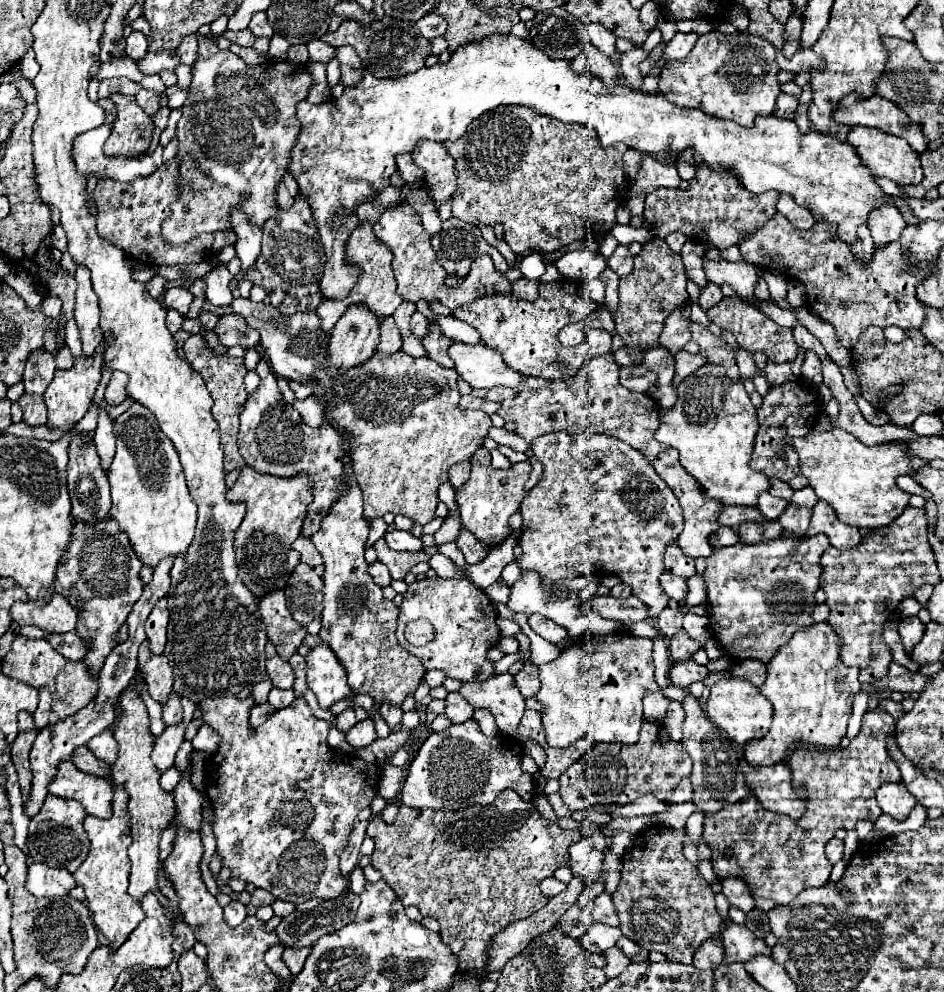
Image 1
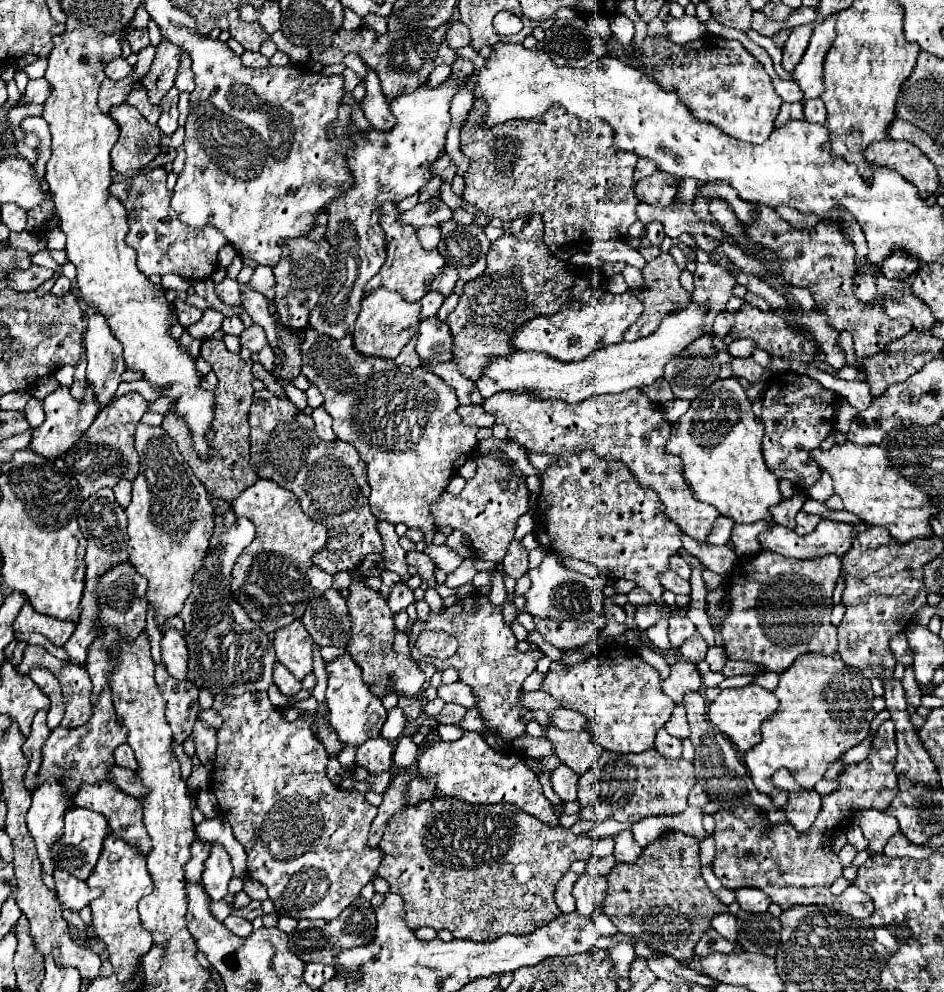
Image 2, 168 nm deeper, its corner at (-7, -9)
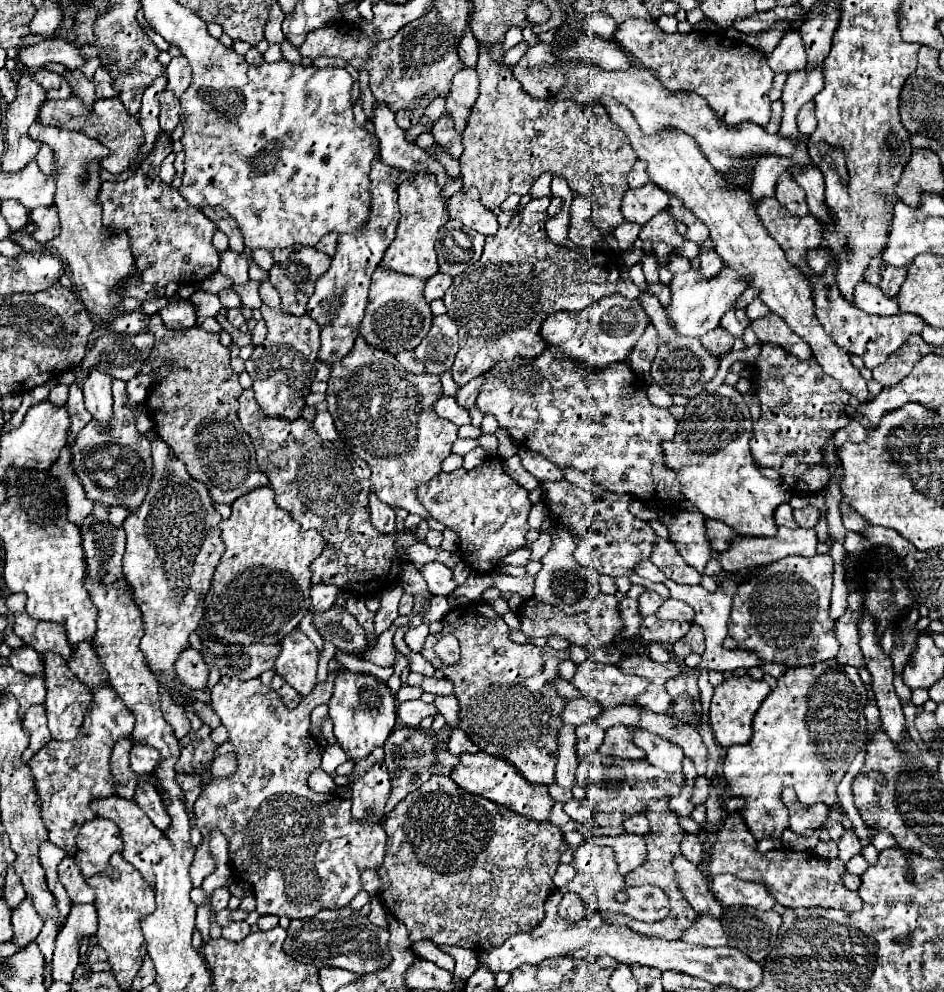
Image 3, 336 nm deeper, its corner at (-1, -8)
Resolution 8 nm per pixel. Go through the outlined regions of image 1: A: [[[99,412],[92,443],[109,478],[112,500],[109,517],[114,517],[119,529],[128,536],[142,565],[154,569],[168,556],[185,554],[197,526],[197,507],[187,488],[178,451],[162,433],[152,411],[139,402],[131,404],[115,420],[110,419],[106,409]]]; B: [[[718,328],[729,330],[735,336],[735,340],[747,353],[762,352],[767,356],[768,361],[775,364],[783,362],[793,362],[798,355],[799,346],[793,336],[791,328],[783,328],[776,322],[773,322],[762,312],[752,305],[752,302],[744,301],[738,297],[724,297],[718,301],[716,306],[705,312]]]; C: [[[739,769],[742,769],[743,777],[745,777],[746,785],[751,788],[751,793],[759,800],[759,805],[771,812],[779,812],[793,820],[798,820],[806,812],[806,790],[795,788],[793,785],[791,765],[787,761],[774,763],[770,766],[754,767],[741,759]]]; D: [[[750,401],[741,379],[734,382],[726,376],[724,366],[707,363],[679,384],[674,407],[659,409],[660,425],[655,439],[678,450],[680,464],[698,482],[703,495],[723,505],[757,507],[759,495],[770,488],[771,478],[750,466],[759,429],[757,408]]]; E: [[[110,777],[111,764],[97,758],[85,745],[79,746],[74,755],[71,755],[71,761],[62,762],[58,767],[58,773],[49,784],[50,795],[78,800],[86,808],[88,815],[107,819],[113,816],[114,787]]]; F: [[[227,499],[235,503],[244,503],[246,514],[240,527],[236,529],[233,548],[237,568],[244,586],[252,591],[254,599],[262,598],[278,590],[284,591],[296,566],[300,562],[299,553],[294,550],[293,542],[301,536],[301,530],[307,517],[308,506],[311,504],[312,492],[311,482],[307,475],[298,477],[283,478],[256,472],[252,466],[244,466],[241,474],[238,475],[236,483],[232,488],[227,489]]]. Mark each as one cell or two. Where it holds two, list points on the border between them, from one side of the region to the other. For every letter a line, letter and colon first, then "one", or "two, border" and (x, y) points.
A: two, border (113, 420), (112, 426), (116, 445), (107, 475)
B: one
C: one
D: one
E: two, border (70, 761), (83, 771), (94, 776), (109, 778)
F: one

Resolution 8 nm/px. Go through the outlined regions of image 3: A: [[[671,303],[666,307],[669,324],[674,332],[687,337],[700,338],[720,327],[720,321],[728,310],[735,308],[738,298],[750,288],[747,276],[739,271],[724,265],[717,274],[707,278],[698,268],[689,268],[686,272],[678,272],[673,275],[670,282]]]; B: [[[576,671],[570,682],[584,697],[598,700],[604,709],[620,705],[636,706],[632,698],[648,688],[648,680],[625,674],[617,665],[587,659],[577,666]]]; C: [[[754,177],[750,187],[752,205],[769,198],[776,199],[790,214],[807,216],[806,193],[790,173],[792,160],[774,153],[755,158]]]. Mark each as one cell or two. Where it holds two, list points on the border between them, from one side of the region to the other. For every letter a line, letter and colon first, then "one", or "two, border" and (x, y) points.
A: one
B: one
C: two, border (789, 169), (786, 169), (775, 182), (775, 198)

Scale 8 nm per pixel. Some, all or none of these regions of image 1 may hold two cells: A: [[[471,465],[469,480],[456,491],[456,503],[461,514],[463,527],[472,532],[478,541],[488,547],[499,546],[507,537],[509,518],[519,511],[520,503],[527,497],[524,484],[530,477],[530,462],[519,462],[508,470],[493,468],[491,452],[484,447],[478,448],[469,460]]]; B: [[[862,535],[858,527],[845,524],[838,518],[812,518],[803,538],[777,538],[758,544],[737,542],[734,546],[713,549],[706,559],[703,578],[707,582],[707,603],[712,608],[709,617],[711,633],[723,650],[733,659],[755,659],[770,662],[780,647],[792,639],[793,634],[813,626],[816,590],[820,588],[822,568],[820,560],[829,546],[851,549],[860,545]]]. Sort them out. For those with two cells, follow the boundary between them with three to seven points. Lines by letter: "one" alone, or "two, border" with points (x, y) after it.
A: one
B: two, border (802, 538), (822, 533), (831, 544)

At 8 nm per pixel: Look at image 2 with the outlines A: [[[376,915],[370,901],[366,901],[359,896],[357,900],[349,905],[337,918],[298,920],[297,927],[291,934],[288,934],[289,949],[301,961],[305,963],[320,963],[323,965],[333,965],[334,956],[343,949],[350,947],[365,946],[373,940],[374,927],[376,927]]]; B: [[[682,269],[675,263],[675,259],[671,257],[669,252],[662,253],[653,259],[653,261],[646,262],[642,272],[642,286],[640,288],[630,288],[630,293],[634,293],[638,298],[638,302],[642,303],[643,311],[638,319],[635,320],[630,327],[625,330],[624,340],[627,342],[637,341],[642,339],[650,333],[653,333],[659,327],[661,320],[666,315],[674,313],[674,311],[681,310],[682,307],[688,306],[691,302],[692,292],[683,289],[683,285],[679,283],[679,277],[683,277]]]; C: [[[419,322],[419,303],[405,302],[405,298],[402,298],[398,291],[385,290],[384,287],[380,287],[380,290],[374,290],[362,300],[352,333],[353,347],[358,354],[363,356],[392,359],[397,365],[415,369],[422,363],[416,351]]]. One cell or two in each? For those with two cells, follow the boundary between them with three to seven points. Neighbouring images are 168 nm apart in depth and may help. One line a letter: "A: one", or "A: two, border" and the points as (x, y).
A: one
B: one
C: two, border (415, 338), (412, 337), (400, 349), (394, 360)

